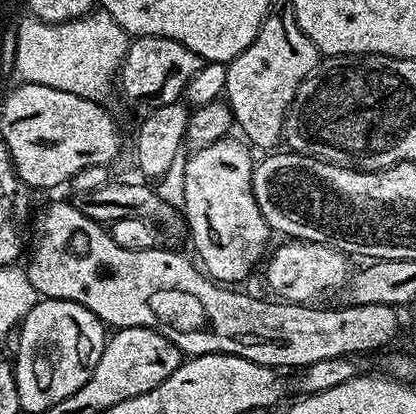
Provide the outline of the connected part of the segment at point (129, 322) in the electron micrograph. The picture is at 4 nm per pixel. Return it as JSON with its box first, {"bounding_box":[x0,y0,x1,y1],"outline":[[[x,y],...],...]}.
{"bounding_box":[26,200,398,370],"outline":[[[56,200],[48,203],[32,222],[32,228],[36,230],[36,238],[38,240],[31,256],[30,262],[26,264],[26,273],[28,274],[29,282],[33,288],[43,299],[52,300],[68,300],[74,301],[78,305],[84,306],[88,310],[92,310],[102,323],[113,329],[119,328],[150,328],[156,329],[164,334],[169,341],[177,346],[186,356],[203,356],[205,353],[228,353],[230,356],[238,356],[247,358],[248,361],[256,362],[257,365],[264,365],[275,370],[283,370],[282,368],[299,368],[311,365],[312,362],[318,362],[321,359],[340,357],[340,356],[356,356],[358,352],[372,352],[384,347],[390,343],[396,336],[398,330],[398,316],[393,305],[384,303],[364,303],[341,306],[342,308],[318,308],[322,306],[313,306],[305,304],[291,304],[289,301],[279,300],[262,300],[236,288],[231,288],[225,285],[220,285],[210,279],[206,274],[195,264],[195,266],[182,254],[172,250],[166,250],[161,246],[155,246],[148,250],[125,250],[124,247],[118,247],[116,242],[109,234],[109,231],[97,220],[88,218],[87,215],[77,208],[75,203]]]}

